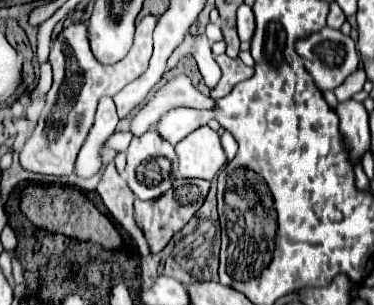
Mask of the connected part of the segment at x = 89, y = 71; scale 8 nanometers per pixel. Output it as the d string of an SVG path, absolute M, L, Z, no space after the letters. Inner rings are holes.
M157 16L141 18L137 24L137 30L135 30L133 48L121 62L117 62L113 66L105 66L95 60L95 56L91 54L91 48L89 48L89 40L87 40L87 26L83 22L65 26L59 32L59 36L53 40L51 54L49 54L49 62L53 66L53 86L47 92L47 102L39 116L39 124L37 124L33 136L29 138L29 142L25 144L23 152L19 154L21 166L25 170L45 174L45 176L63 176L63 174L73 172L75 158L89 134L89 128L93 126L95 108L97 108L97 102L101 100L101 96L115 96L119 90L123 90L129 82L133 82L147 70L151 50L153 50L151 34L153 34L157 22L159 22ZM77 114L83 116L83 124L79 130L73 126L73 118Z

